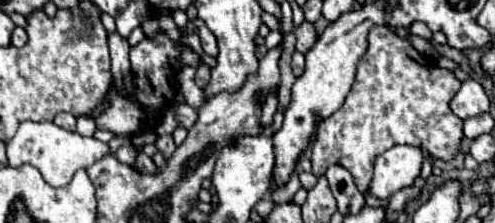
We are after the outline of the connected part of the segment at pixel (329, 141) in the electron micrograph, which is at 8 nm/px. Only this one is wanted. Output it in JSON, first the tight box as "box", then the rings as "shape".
{"box":[311,25,463,193],"shape":[[[375,25],[367,35],[367,43],[369,43],[367,51],[357,65],[355,83],[353,83],[343,107],[319,125],[315,143],[313,143],[313,151],[311,151],[313,153],[311,155],[311,163],[313,163],[311,173],[313,175],[321,177],[327,171],[327,167],[341,165],[353,175],[355,185],[361,193],[365,193],[369,189],[369,183],[373,179],[375,157],[385,153],[387,149],[391,149],[395,145],[417,145],[417,147],[423,147],[433,157],[449,161],[455,157],[459,143],[463,139],[463,121],[457,115],[453,115],[453,111],[449,109],[449,101],[459,91],[461,81],[455,79],[455,75],[449,69],[435,67],[435,63],[431,59],[419,55],[411,47],[409,39],[397,37],[385,25]]]}

